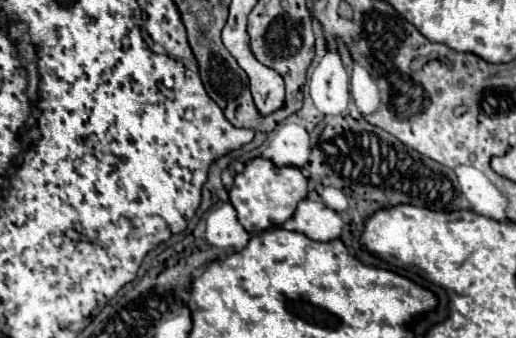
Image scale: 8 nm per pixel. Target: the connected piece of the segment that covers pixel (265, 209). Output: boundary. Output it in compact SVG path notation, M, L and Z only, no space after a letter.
M254 158L250 164L246 164L244 172L234 178L234 188L228 192L230 202L238 212L240 224L252 232L264 232L276 226L282 226L286 220L294 216L294 210L298 202L302 202L308 196L308 180L302 176L302 172L294 166L274 166L268 158Z

